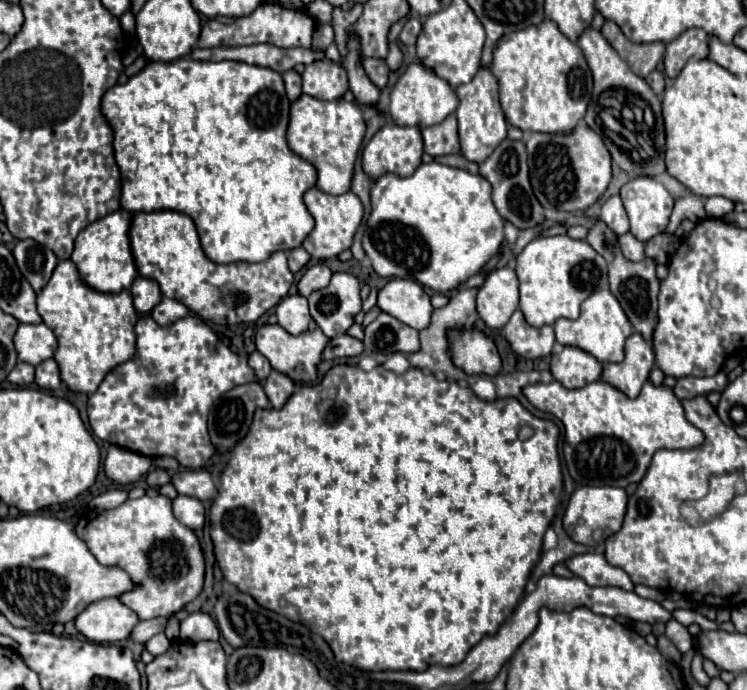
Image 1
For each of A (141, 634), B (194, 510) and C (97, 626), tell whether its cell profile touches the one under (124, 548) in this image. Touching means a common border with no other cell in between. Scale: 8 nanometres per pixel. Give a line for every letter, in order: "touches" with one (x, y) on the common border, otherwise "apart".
A: touches (153, 618)
B: touches (179, 520)
C: touches (129, 608)

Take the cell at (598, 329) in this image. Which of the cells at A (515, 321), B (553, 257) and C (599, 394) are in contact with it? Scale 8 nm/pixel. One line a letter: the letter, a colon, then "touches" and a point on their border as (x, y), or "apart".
A: touches (554, 333)
B: touches (579, 307)
C: apart

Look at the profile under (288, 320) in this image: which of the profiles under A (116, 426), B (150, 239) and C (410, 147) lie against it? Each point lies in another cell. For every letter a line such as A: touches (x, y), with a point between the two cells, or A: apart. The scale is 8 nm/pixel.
A: apart
B: touches (279, 301)
C: apart

